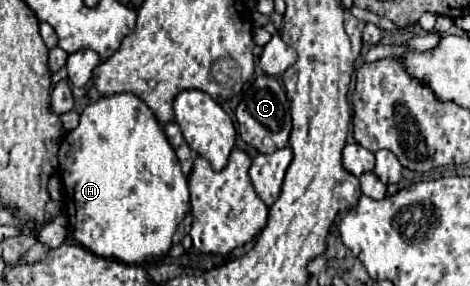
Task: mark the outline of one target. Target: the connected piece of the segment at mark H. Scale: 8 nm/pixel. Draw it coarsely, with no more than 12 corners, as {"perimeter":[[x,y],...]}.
{"perimeter":[[140,97],[90,103],[58,159],[76,243],[170,251],[188,181]]}

